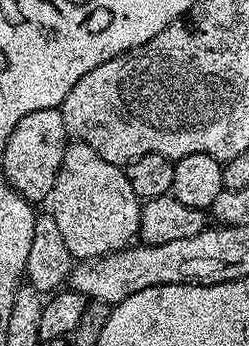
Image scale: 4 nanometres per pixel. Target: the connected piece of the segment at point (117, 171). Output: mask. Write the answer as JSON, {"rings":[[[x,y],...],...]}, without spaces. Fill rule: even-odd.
{"rings":[[[67,142],[60,173],[49,198],[54,199],[52,214],[64,237],[64,245],[68,245],[68,253],[75,260],[111,255],[113,251],[131,246],[139,238],[142,203],[138,195],[132,193],[125,170],[117,163],[104,161],[104,157],[87,143]]]}

